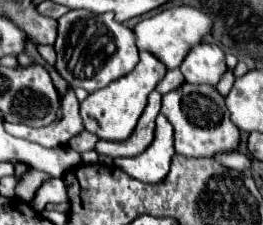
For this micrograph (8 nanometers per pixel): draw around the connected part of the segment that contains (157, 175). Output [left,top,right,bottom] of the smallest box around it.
[113,113,174,185]

